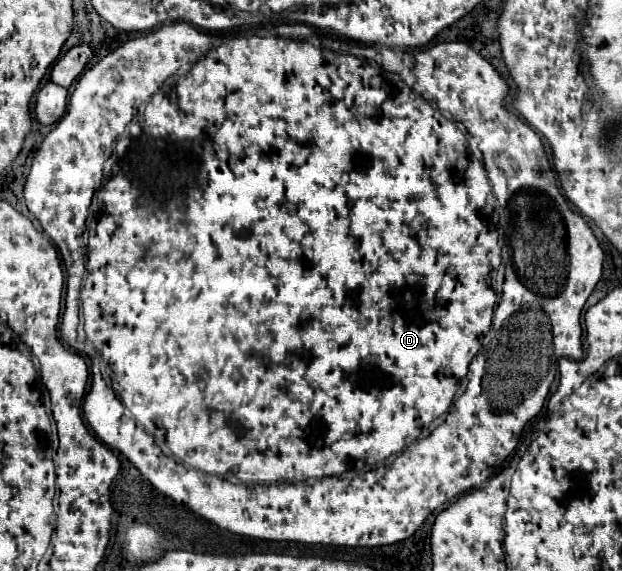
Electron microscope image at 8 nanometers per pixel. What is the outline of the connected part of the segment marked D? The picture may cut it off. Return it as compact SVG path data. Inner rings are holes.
M178 21L178 23L170 23L170 25L164 25L164 27L160 27L160 29L154 29L154 31L150 31L150 33L146 33L146 35L144 35L144 37L140 37L140 39L132 39L132 41L128 41L128 43L124 43L124 45L122 45L122 47L118 47L118 49L116 49L116 51L112 51L112 53L108 53L108 55L106 55L106 57L102 57L102 59L100 59L100 61L98 61L98 63L96 63L96 65L94 65L94 67L92 67L92 69L88 69L88 71L86 71L86 73L84 73L84 75L82 75L82 79L80 79L80 81L78 81L78 83L76 83L76 89L74 89L74 93L72 93L72 97L70 97L70 103L68 103L68 109L66 109L66 115L64 115L64 117L62 117L62 119L60 119L60 121L58 121L58 125L56 125L56 127L54 127L54 129L52 129L52 131L50 131L50 133L48 133L48 135L46 135L46 139L44 139L44 141L42 141L42 145L40 145L40 149L38 149L38 153L36 153L36 157L34 157L34 161L32 161L32 167L30 167L30 173L28 173L28 179L26 179L26 185L24 185L24 199L26 199L26 205L28 205L28 209L30 209L30 213L32 213L32 215L34 215L34 217L36 217L36 219L38 219L38 221L40 221L40 225L42 225L42 229L44 229L44 233L46 233L46 235L48 235L48 237L50 237L50 239L52 239L52 241L54 241L54 245L56 245L56 247L58 247L58 251L60 251L60 255L62 255L62 261L63 261L63 263L64 263L64 265L65 265L65 266L66 266L66 271L67 271L67 273L68 273L68 281L67 281L67 296L66 296L66 309L64 309L64 317L62 317L62 327L60 327L60 329L62 329L62 337L64 337L64 341L66 341L66 343L68 343L68 345L70 345L70 347L74 347L74 351L76 351L76 350L75 350L75 349L78 349L78 351L80 351L80 353L84 353L84 355L88 355L88 357L90 357L90 359L92 359L92 363L94 363L94 365L92 365L92 389L90 389L90 393L88 393L88 395L86 395L86 399L84 399L84 417L86 417L86 419L88 419L88 423L90 423L90 427L92 427L92 429L94 429L94 433L96 433L96 435L98 435L98 437L100 437L100 441L104 441L104 443L106 443L106 445L108 445L108 447L114 447L114 449L118 449L118 451L120 451L120 453L122 453L122 455L126 455L126 457L128 457L128 459L130 459L130 461L132 461L132 465L134 465L134 467L136 467L136 469L138 469L138 471L140 471L140 473L142 473L142 475L144 475L144 477L146 477L146 479L148 479L148 481L150 481L150 483L152 483L152 485L154 485L154 487L156 487L156 489L158 489L158 491L160 491L160 493L164 493L164 495L168 495L168 497L172 497L172 499L174 499L174 501L176 501L176 503L182 503L182 505L186 505L186 507L188 507L188 509L190 509L190 511L194 511L194 513L196 513L196 515L200 515L200 517L204 517L204 519L206 519L206 521L210 521L210 523L214 523L214 525L218 525L218 527L220 527L220 529L226 529L226 531L230 531L230 533L236 533L236 535L246 535L246 537L256 537L256 539L268 539L268 541L298 541L298 543L310 543L310 545L340 545L340 547L380 547L380 545L392 545L392 543L398 543L398 541L404 541L404 539L408 539L408 537L412 537L412 535L414 535L414 533L416 533L416 531L418 531L418 527L420 527L420 525L422 525L422 523L424 523L424 519L426 519L426 517L428 517L428 513L432 513L432 511L436 511L436 509L442 509L442 507L444 507L444 505L450 505L450 503L452 503L452 501L456 501L456 499L458 499L458 497L460 497L460 495L464 495L464 493L468 493L468 491L472 491L472 489L478 489L478 487L480 487L480 485L482 485L482 483L484 483L484 481L486 481L486 479L490 479L490 477L492 477L492 475L494 475L494 473L496 473L496 471L498 471L498 469L500 469L500 467L502 467L502 465L504 465L504 461L506 461L506 459L508 459L508 455L510 455L510 453L512 453L512 451L514 451L514 449L516 449L516 447L518 447L518 441L520 441L520 437L522 437L522 431L524 431L524 427L526 427L526 425L528 425L528 423L530 423L530 421L532 421L532 419L534 419L534 417L536 417L536 415L538 415L538 413L540 413L540 411L542 411L542 407L544 407L544 401L546 401L546 395L548 395L548 393L550 393L550 385L552 385L552 383L554 383L554 377L556 377L556 371L558 371L558 361L560 361L560 359L562 359L562 357L570 357L570 359L580 359L580 357L582 357L582 325L580 325L580 313L582 313L582 307L584 307L584 303L586 303L586 299L588 299L588 297L590 297L590 293L592 293L592 291L594 291L594 287L596 287L596 283L598 283L598 281L600 281L600 277L602 277L602 261L604 261L604 253L602 253L602 247L600 247L600 243L598 243L598 239L596 239L596 237L594 237L594 233L592 233L592 229L590 229L590 227L588 227L588 225L586 225L586 221L584 221L584 219L582 219L582 217L580 217L580 215L578 215L578 213L576 213L576 211L572 211L572 209L570 209L570 205L568 205L568 201L566 201L566 199L564 199L564 195L562 195L562 193L560 193L560 189L558 189L558 187L556 187L556 177L554 177L554 171L552 171L552 167L550 167L550 163L548 163L548 157L546 157L546 151L544 151L544 145L542 145L542 139L540 139L540 135L538 135L538 133L534 133L534 131L532 131L532 129L530 129L530 127L528 127L528 125L526 125L526 123L524 123L524 121L520 121L520 117L516 117L516 115L514 115L514 113L512 113L512 111L508 111L508 109L506 109L506 107L504 107L504 101L506 101L506 97L508 97L508 93L510 93L510 87L508 87L508 83L506 83L506 81L504 81L504 79L502 79L502 77L500 77L500 73L498 73L498 71L496 71L496 69L494 69L494 67L492 67L492 65L490 65L490 63L488 63L488 61L486 61L486 59L484 59L484 57L480 57L480 55L478 55L478 53L476 53L476 51L474 51L474 49L472 49L472 47L468 47L468 45L466 45L466 43L462 43L462 41L454 41L454 43L448 43L448 41L446 41L446 43L438 43L438 45L434 45L434 47L428 47L428 49L416 49L416 51L396 51L396 49L390 49L390 47L368 47L368 45L360 45L360 47L358 47L358 55L364 55L364 57L366 57L366 59L370 59L370 61L374 61L374 63L378 63L378 67L374 67L374 63L370 63L370 61L362 61L362 59L358 59L358 57L354 57L354 55L348 55L348 53L336 53L336 51L330 51L330 49L327 49L327 48L325 48L325 47L323 47L323 46L322 46L322 45L321 45L321 43L320 43L320 45L318 45L318 43L310 43L310 41L306 41L306 39L292 39L292 37L284 37L284 35L282 35L282 33L280 33L280 31L275 31L275 36L279 36L279 37L260 37L260 36L259 36L259 37L256 37L256 35L252 35L252 37L234 37L234 39L230 39L230 41L226 41L226 43L222 43L222 45L218 45L218 47L214 47L214 43L212 43L212 35L211 35L211 34L210 34L210 33L208 33L208 32L207 32L207 33L206 33L206 32L203 32L203 31L200 31L200 29L196 29L196 27L194 27L194 25L190 25L190 23L184 23L184 21ZM426 101L434 101L434 103L436 103L436 105L438 105L438 109L448 109L448 111L450 111L450 113L452 113L452 117L454 117L454 121L460 121L460 123L464 123L464 127L466 127L466 129L468 129L468 133L470 133L470 135L472 135L472 137L476 137L476 139L478 139L478 141L480 141L480 143L478 143L478 149L480 149L480 151L482 151L482 161L484 161L484 165L483 165L483 164L482 164L482 162L481 162L481 161L479 161L479 160L478 160L478 159L474 159L474 155L472 155L472 153L470 153L470 147L468 147L468 141L466 141L466 137L464 137L464 133L462 133L462 131L460 131L460 129L458 129L458 127L456 127L456 125L454 125L454 123L452 123L452 121L450 121L450 119L446 119L446 117L444 117L444 115L442 115L442 113L440 113L440 111L438 111L438 109L434 109L434 107L430 107L430 103L426 103ZM108 157L110 157L110 161L108 161L108 163L106 163L106 171L104 171L104 181L102 181L102 165L104 165L104 161L106 161L106 159L108 159ZM164 173L166 173L166 175L170 175L170 183L162 183L162 175L164 175ZM509 205L510 205L510 207L516 207L516 209L512 209L512 225L510 225L510 227L508 227L508 228L510 228L510 229L512 229L512 233L510 233L510 237L508 237L508 249L504 249L504 253L502 253L502 257L501 257L501 249L500 249L500 248L501 248L501 246L500 246L500 245L499 245L499 236L498 236L498 232L497 232L497 228L499 228L499 227L498 227L498 224L499 224L499 220L500 220L500 219L503 219L503 220L510 220L510 219L511 219L511 218L508 218L508 216L507 216L507 215L508 215L508 213L509 213L509 210L510 210L510 209L509 209ZM89 220L90 220L90 223L89 223L89 227L88 227L88 242L85 242L85 243L84 243L84 240L83 240L83 235L84 235L84 231L86 231L86 227L87 227L87 225L88 225L88 221L89 221ZM502 259L504 259L504 263L506 263L506 279L504 279L504 293L502 293L502 299L500 299L500 303L498 303L498 309L496 309L496 311L494 311L494 305L496 305L496 291L494 291L494 285L496 285L496 273L498 273L498 267L500 267L500 265L501 265L501 263L502 263ZM468 365L470 365L470 375L468 375L468 387L466 387L466 391L464 391L464 395L462 395L462 397L458 397L458 399L456 399L456 401L454 401L454 405L452 405L452 409L450 409L450 413L448 413L448 415L446 415L446 421L444 421L444 423L442 423L442 425L440 425L440 427L436 427L436 429L434 429L434 431L432 431L432 433L430 433L430 435L428 435L428 437L426 437L426 439L422 439L422 441L414 441L414 439L418 439L418 435L420 435L420 433L422 433L422 429L424 429L424 427L428 427L428 425L430 425L430 423L432 423L432 421L434 421L434 419L438 419L438 417L440 417L440 415L442 415L442 413L444 413L444 411L446 411L446 409L448 409L448 407L450 407L450 403L452 403L452 399L454 399L454 395L456 395L456 391L458 391L458 385L460 385L460 381L462 381L462 379L464 379L464 377L466 377L466 373L468 373Z

